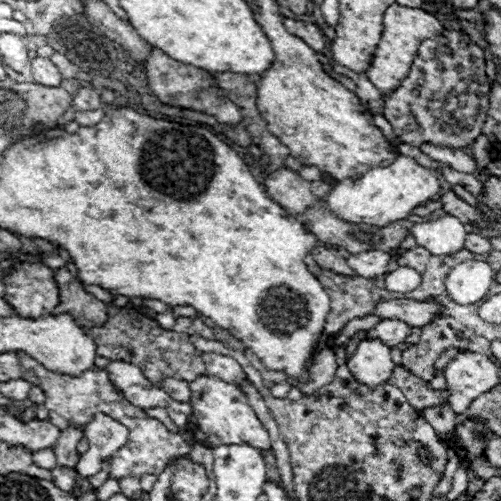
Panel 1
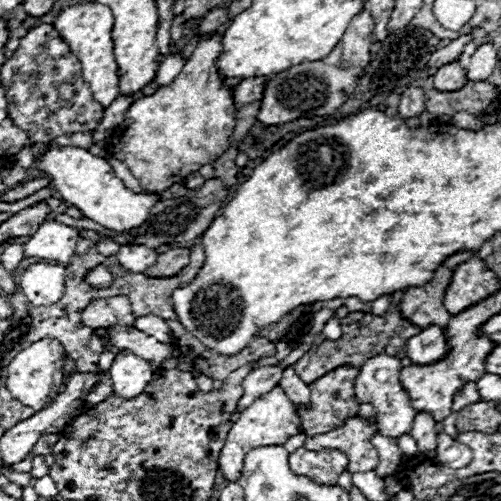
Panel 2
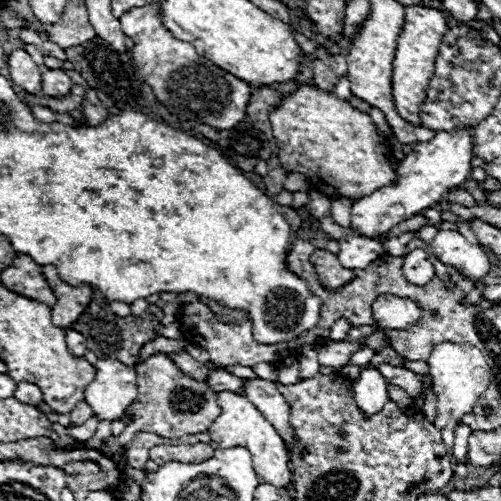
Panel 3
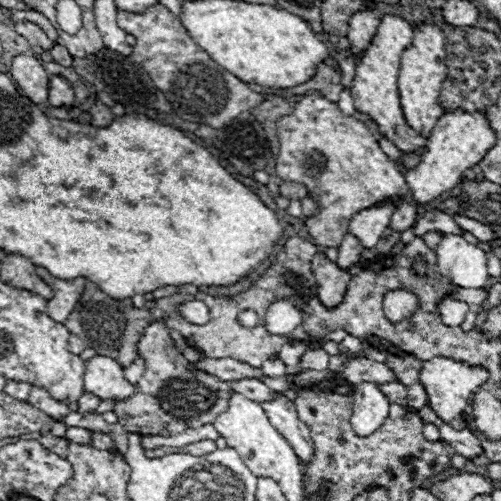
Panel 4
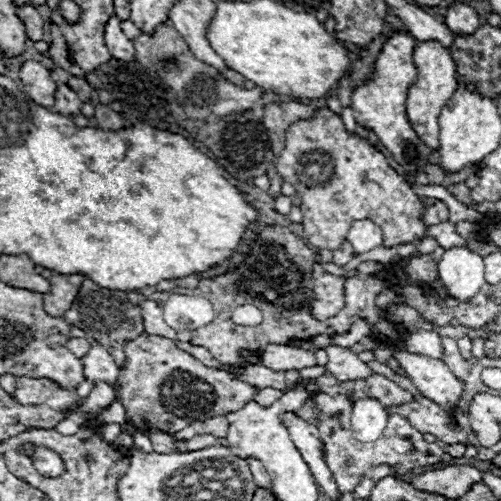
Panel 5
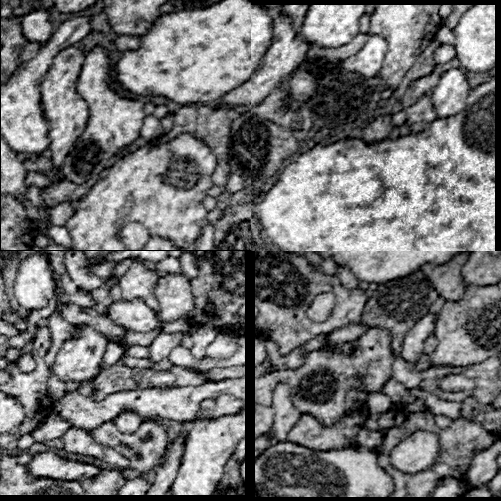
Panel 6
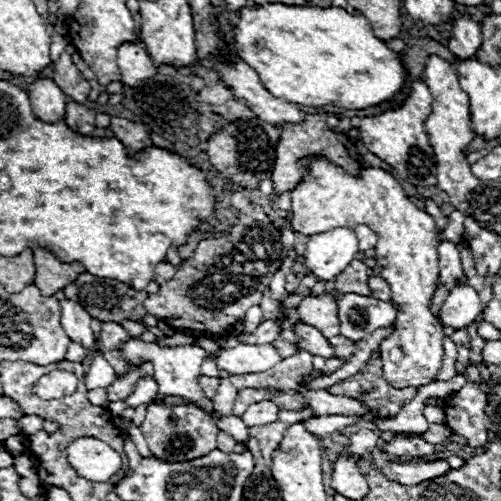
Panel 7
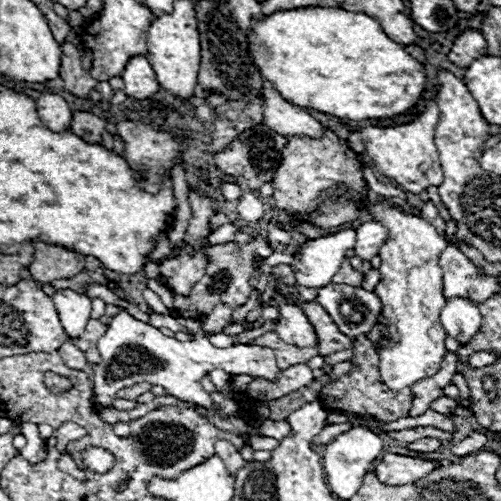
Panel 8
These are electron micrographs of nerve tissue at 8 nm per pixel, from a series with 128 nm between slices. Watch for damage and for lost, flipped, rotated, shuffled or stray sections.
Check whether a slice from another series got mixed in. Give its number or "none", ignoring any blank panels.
none

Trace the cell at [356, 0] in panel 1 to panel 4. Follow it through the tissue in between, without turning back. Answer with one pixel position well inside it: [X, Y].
[375, 89]

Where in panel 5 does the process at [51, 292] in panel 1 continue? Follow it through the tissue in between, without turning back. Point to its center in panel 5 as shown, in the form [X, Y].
[19, 272]

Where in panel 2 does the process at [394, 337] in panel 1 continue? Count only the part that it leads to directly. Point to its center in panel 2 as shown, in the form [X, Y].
[131, 339]

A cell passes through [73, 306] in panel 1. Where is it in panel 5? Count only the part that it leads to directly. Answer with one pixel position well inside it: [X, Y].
[64, 288]

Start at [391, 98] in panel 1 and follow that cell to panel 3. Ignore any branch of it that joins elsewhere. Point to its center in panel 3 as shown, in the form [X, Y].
[470, 73]

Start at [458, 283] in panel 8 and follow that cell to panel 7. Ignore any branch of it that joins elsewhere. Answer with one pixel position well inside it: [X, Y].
[450, 269]

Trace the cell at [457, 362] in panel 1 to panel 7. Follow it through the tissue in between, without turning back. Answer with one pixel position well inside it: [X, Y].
[407, 243]

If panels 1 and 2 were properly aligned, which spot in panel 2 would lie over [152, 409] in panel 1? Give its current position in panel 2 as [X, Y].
[348, 409]

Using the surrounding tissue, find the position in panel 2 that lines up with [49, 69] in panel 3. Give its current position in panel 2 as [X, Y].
[451, 69]

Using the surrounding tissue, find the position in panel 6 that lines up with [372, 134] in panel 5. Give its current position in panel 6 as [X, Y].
[128, 133]

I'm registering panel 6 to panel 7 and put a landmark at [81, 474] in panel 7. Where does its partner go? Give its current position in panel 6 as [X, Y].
[423, 470]

